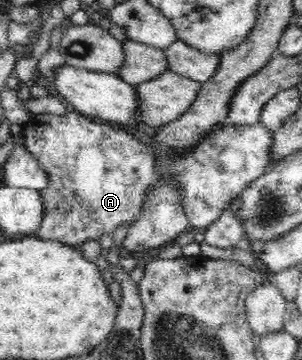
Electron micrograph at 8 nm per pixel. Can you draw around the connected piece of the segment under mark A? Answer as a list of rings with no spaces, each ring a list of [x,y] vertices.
[[[70,110],[63,116],[55,114],[33,115],[24,127],[18,128],[24,147],[39,161],[49,177],[48,185],[40,190],[44,200],[44,215],[33,236],[41,240],[53,240],[78,246],[87,240],[99,240],[105,234],[112,235],[120,224],[128,226],[135,221],[147,190],[157,180],[172,180],[180,186],[182,205],[192,230],[205,229],[222,213],[222,210],[237,196],[267,173],[270,160],[270,146],[273,144],[272,131],[260,122],[254,125],[233,126],[219,123],[214,126],[194,147],[177,153],[167,149],[162,155],[155,153],[153,144],[147,145],[125,128],[117,128],[109,122],[85,118],[79,112]]]

